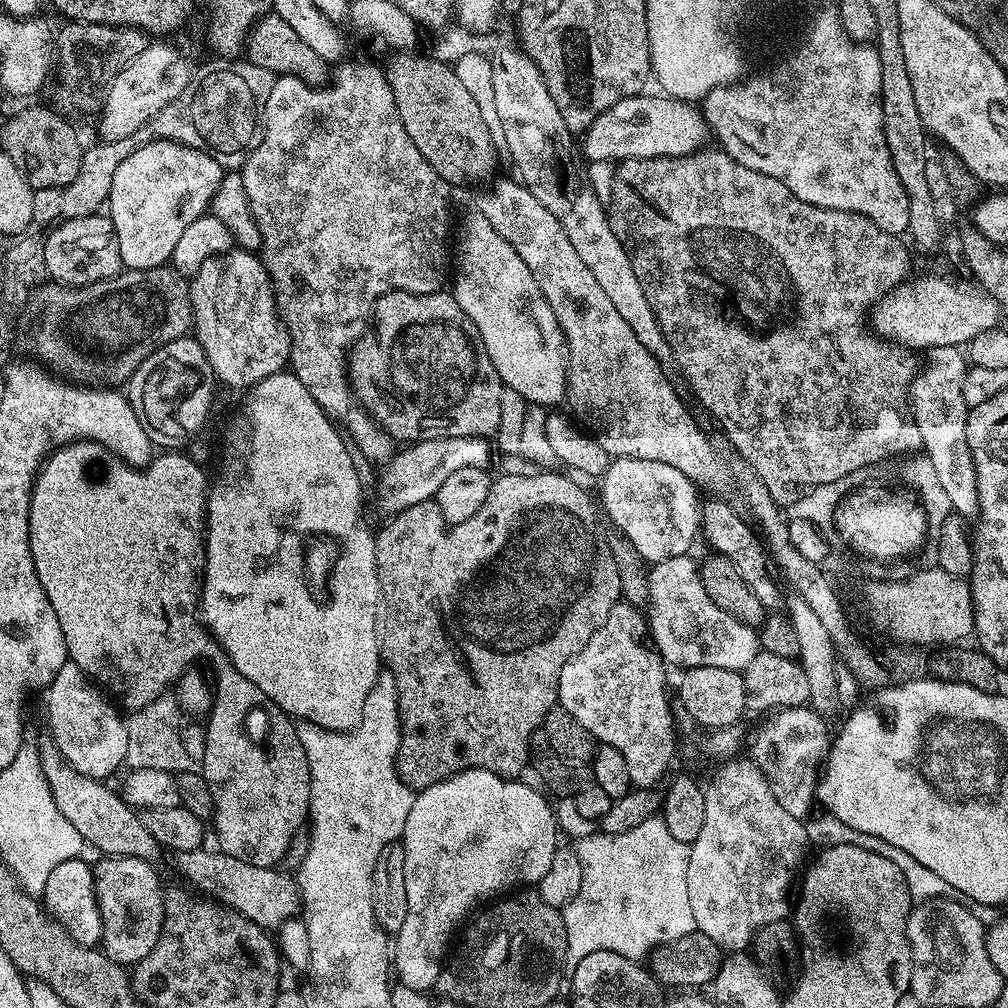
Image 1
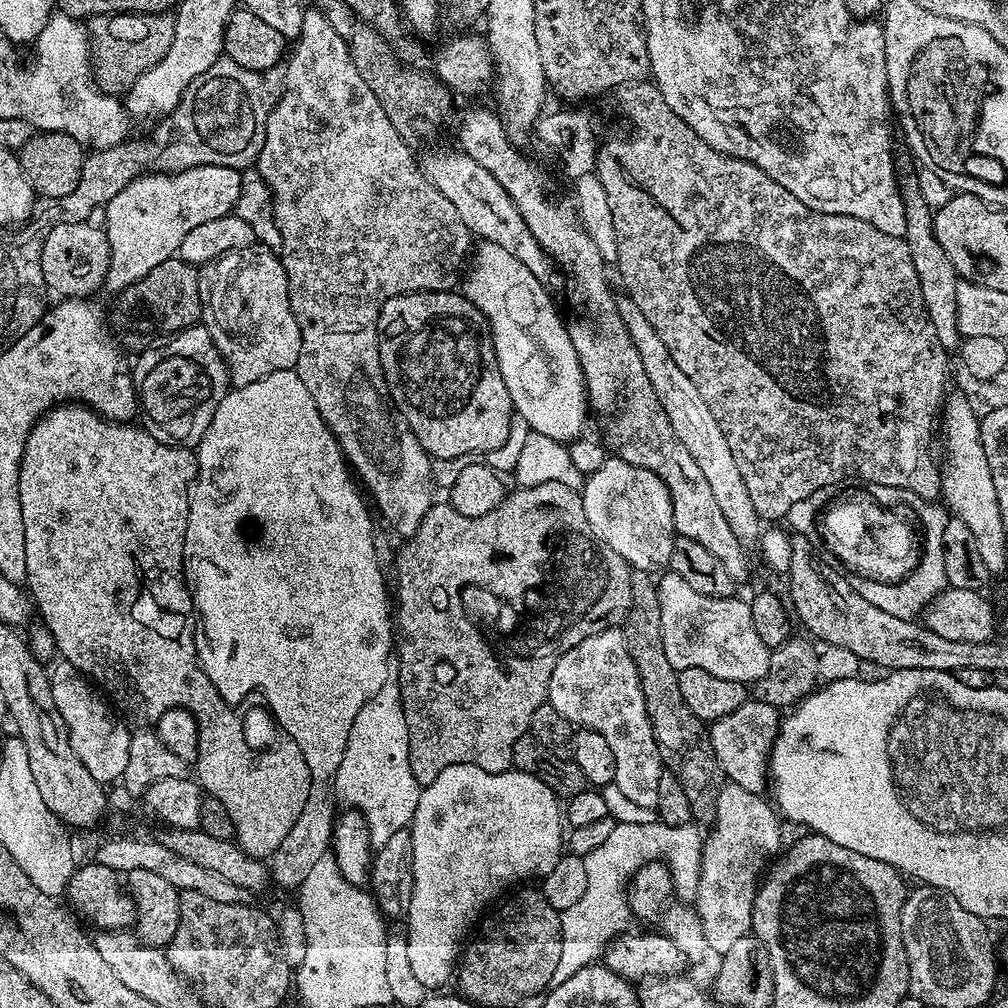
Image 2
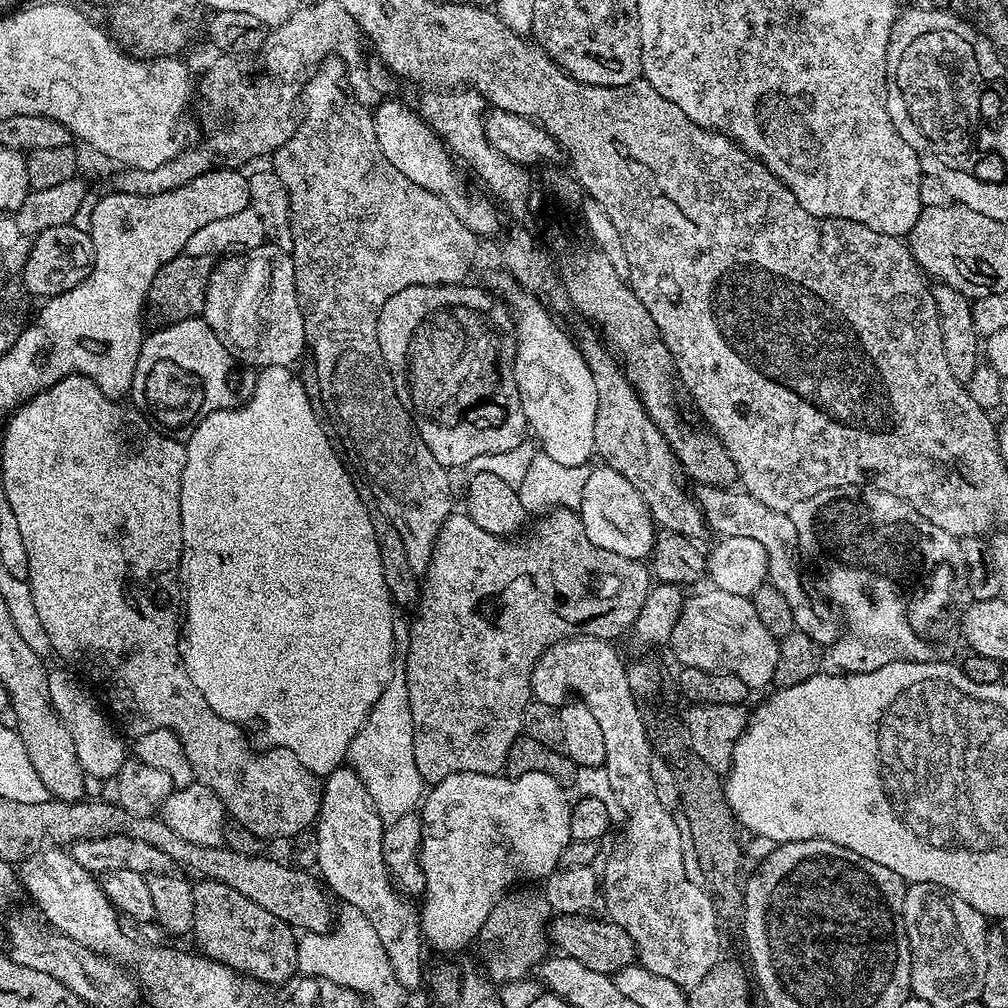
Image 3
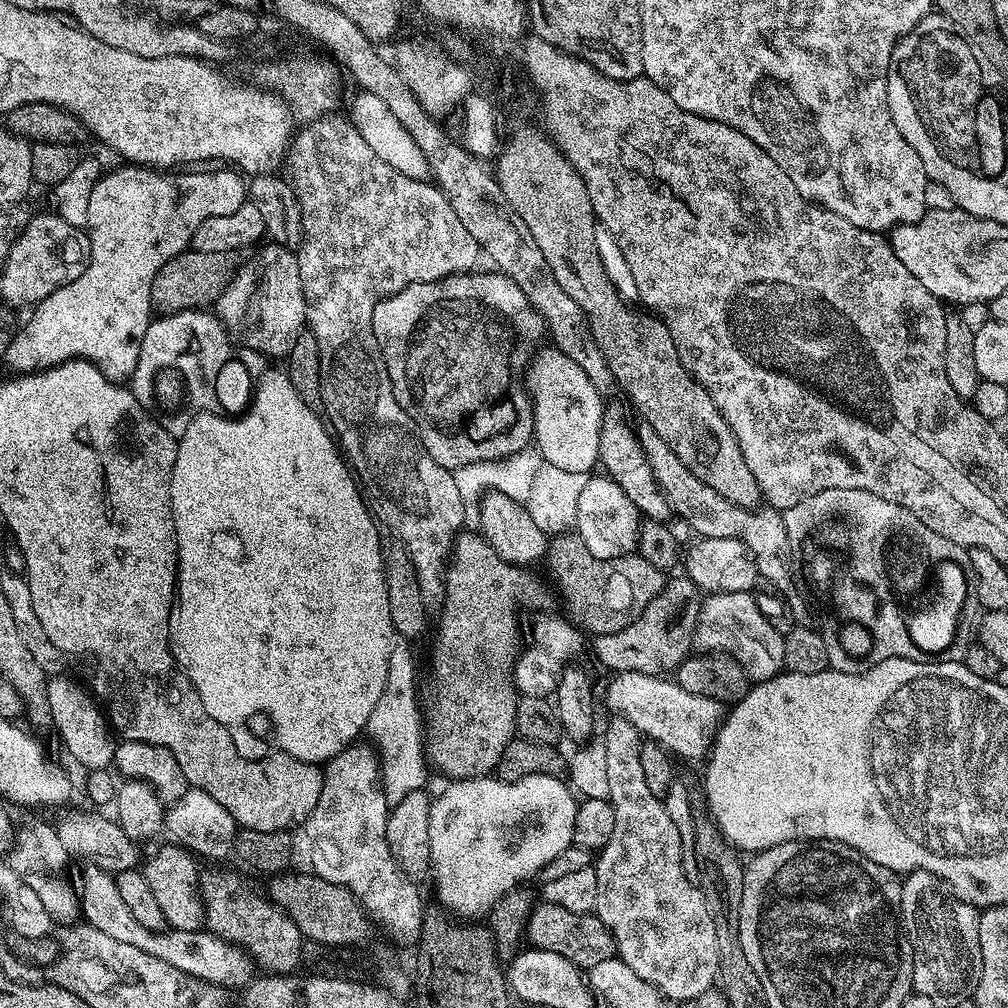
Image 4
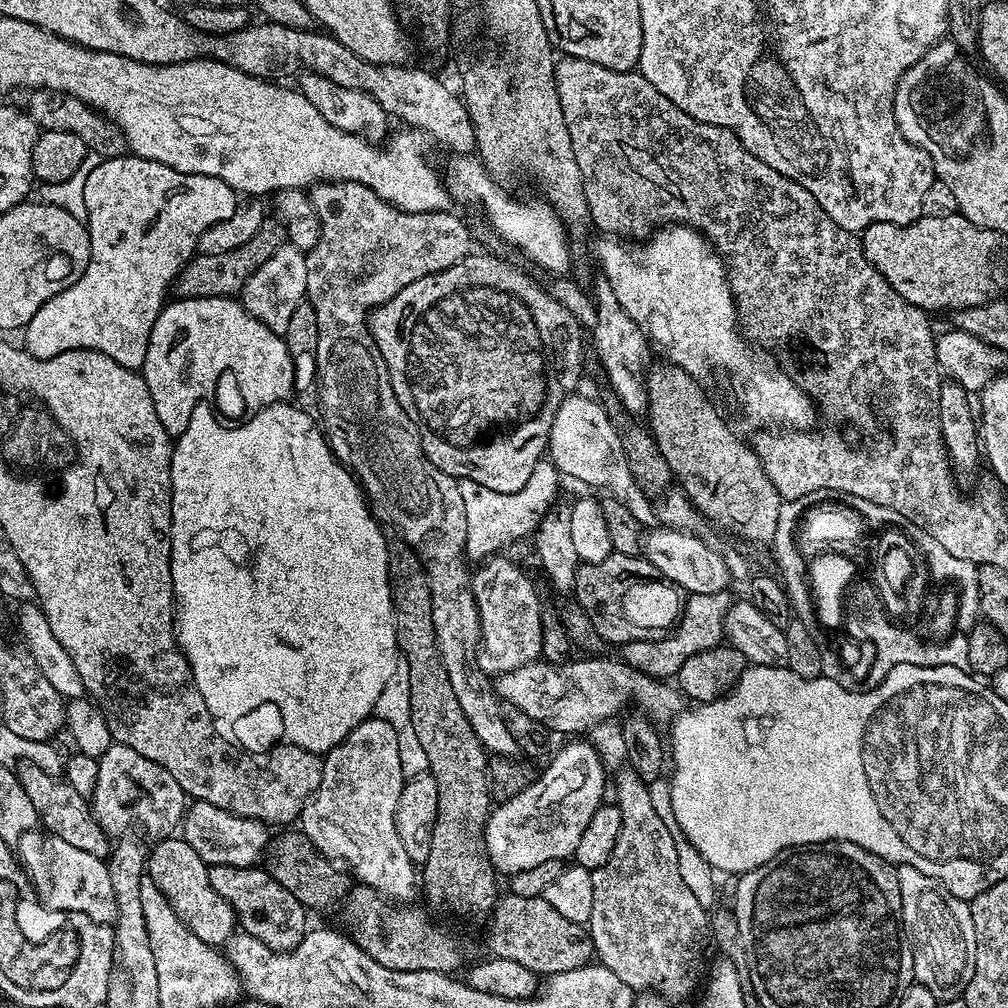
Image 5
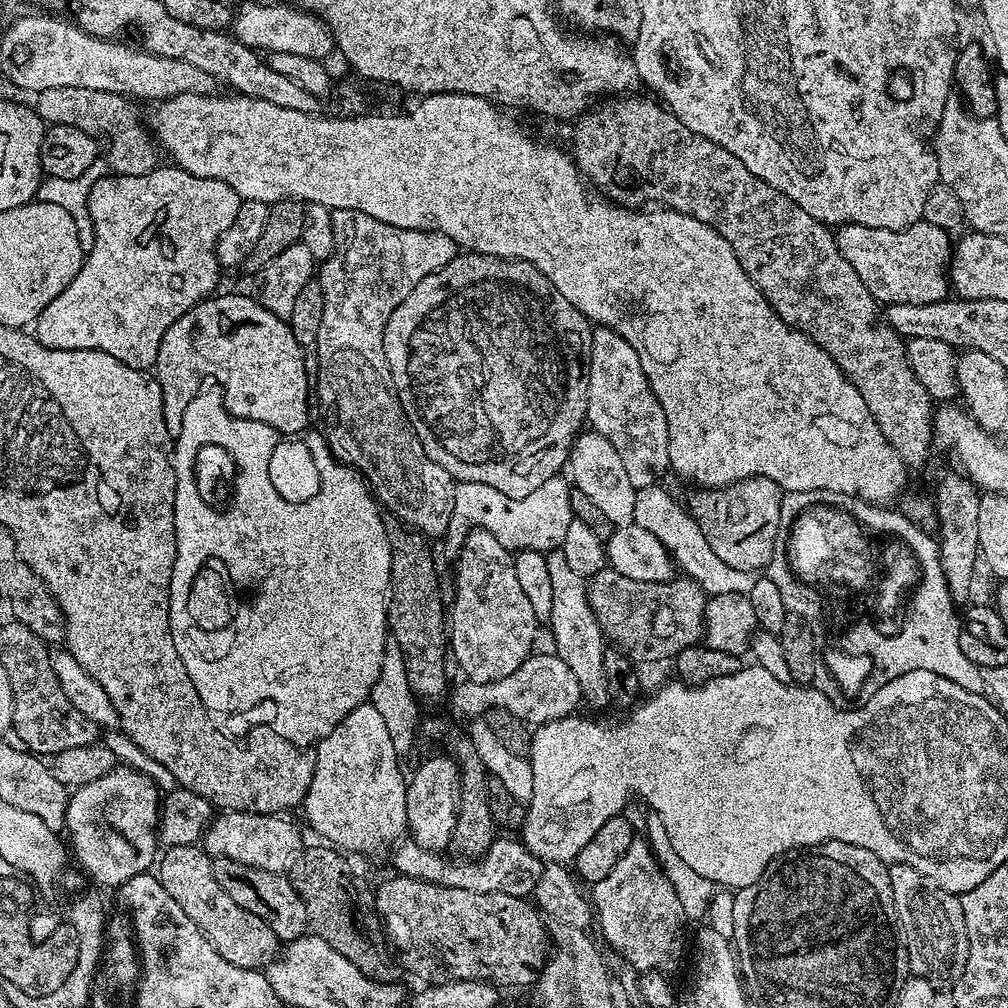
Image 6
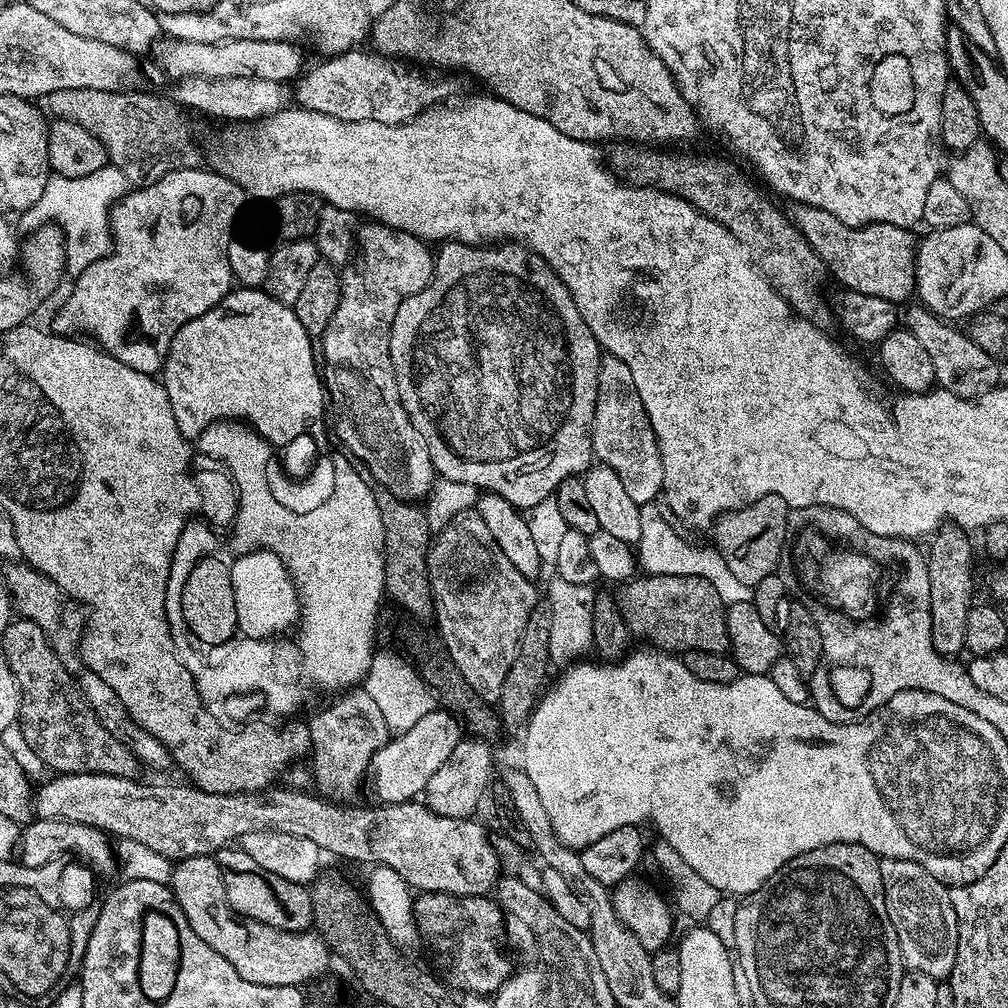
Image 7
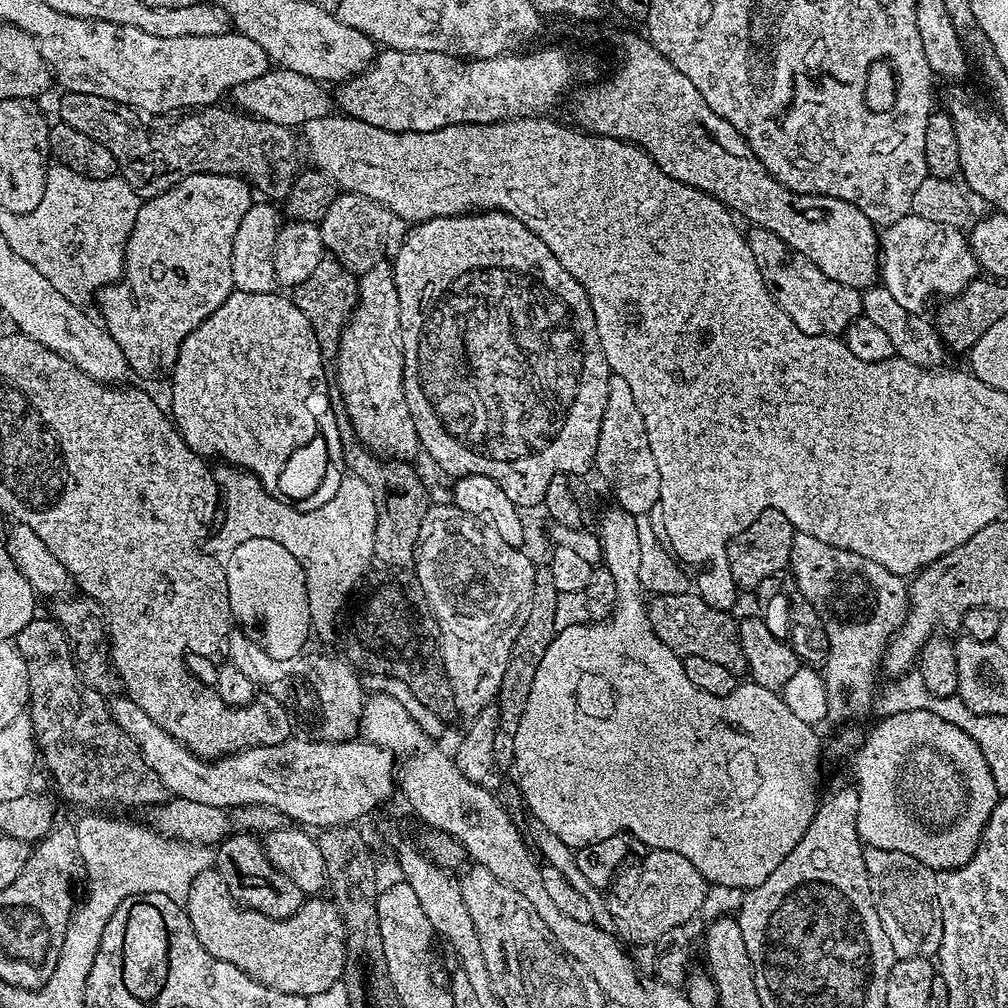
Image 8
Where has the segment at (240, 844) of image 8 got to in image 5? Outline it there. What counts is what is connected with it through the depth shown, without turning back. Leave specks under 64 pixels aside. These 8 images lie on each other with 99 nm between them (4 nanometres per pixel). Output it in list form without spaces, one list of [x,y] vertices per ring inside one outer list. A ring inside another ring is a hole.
[[[213,864],[208,873],[210,886],[214,886],[214,890],[218,890],[218,894],[222,894],[222,898],[226,898],[226,902],[230,902],[230,906],[236,911],[239,927],[258,938],[258,942],[266,942],[266,946],[279,952],[289,952],[291,948],[298,946],[298,942],[302,942],[302,938],[310,930],[309,913],[304,905],[263,867],[243,868]]]

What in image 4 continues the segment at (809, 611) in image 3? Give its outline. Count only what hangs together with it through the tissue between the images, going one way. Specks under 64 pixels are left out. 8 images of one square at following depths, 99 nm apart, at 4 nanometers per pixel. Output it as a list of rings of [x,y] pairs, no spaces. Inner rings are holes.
[[[640,422],[635,425],[634,433],[646,456],[646,462],[652,471],[652,477],[656,479],[656,485],[666,498],[669,509],[676,512],[696,531],[695,535],[700,538],[731,538],[738,540],[756,564],[756,571],[761,581],[769,580],[771,587],[789,605],[801,603],[802,592],[796,586],[794,575],[794,557],[790,551],[790,541],[786,520],[776,510],[749,510],[738,508],[726,502],[722,494],[713,490],[704,477],[692,472],[689,465],[675,452],[658,438],[658,430],[654,430],[648,424]]]

